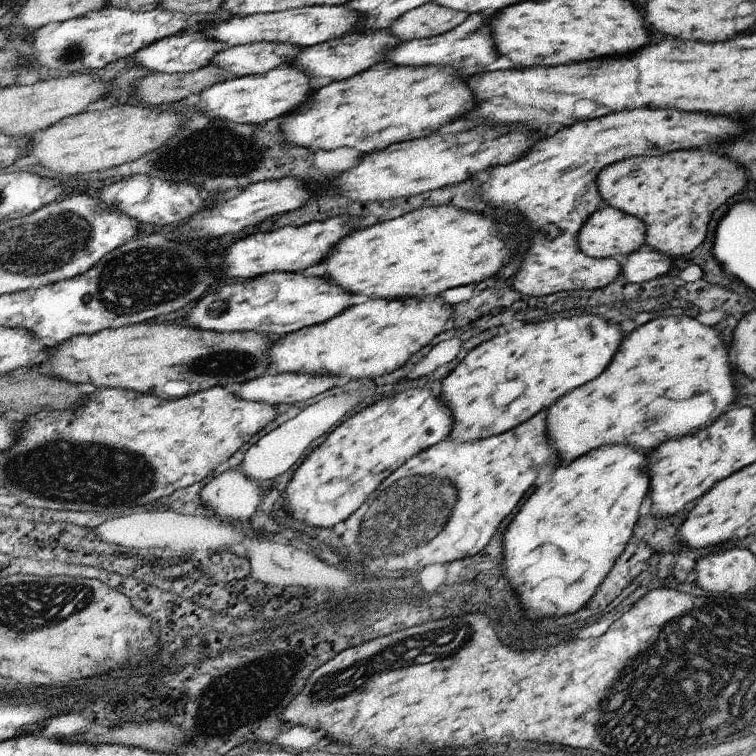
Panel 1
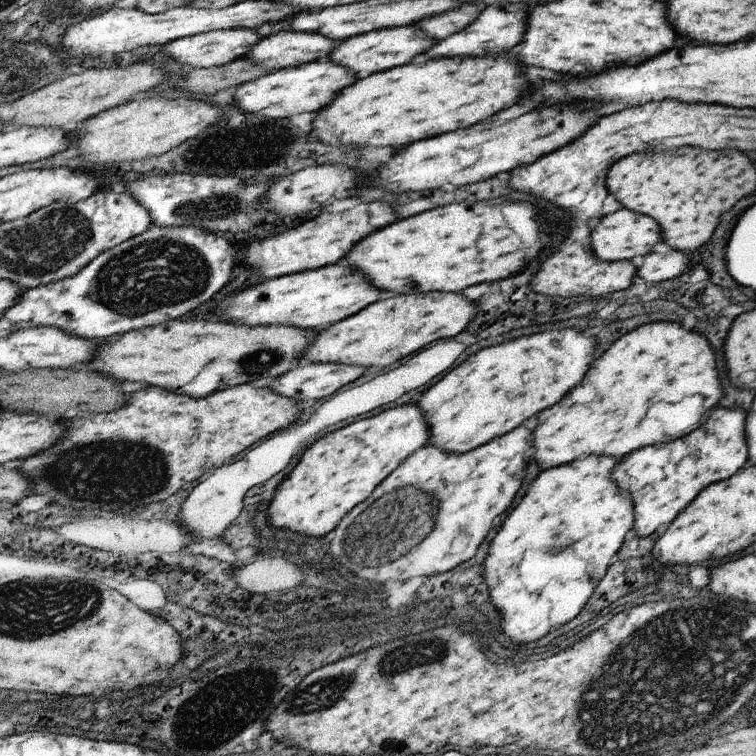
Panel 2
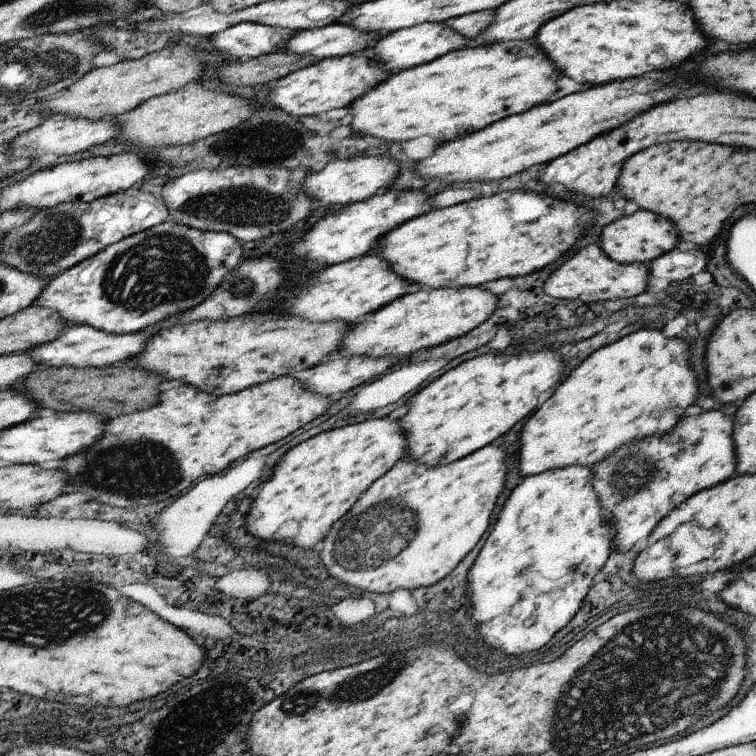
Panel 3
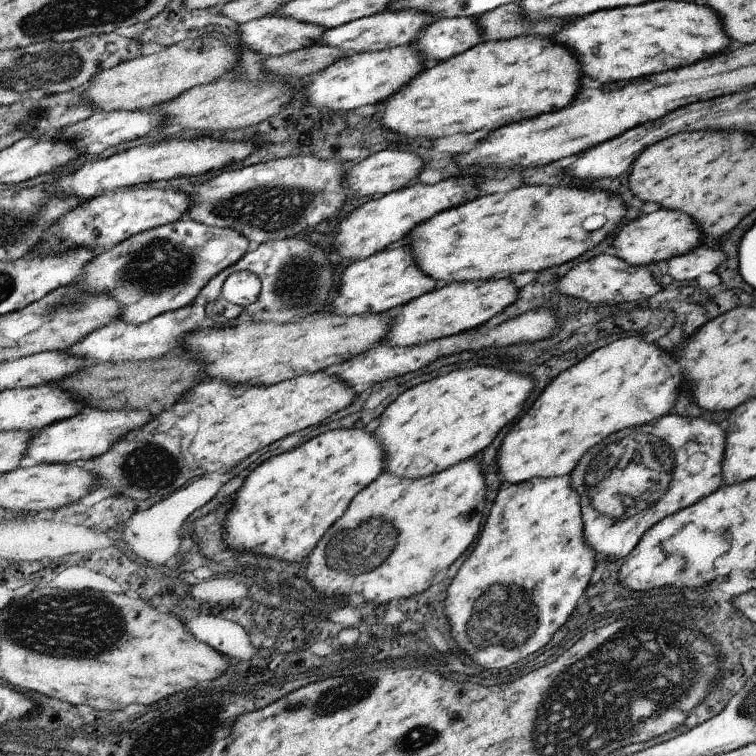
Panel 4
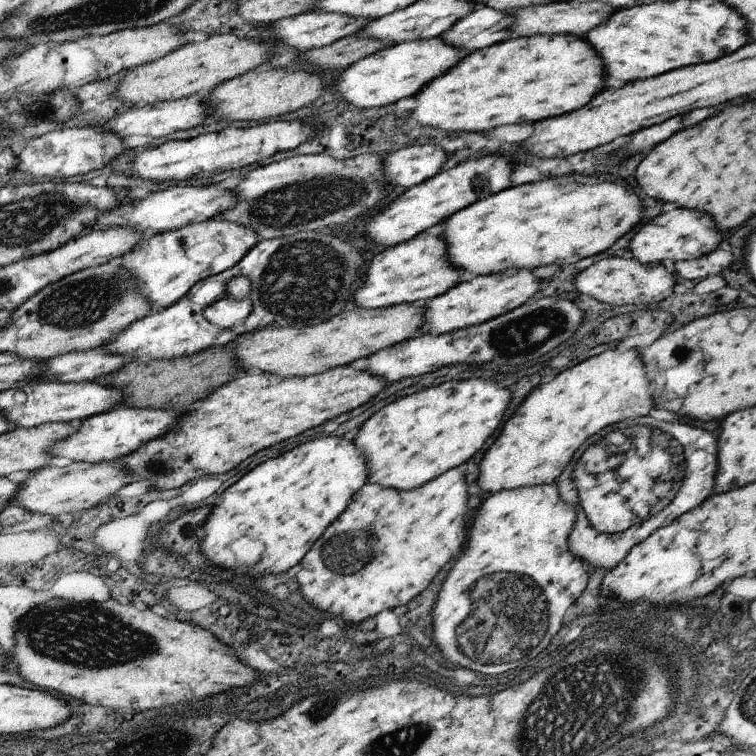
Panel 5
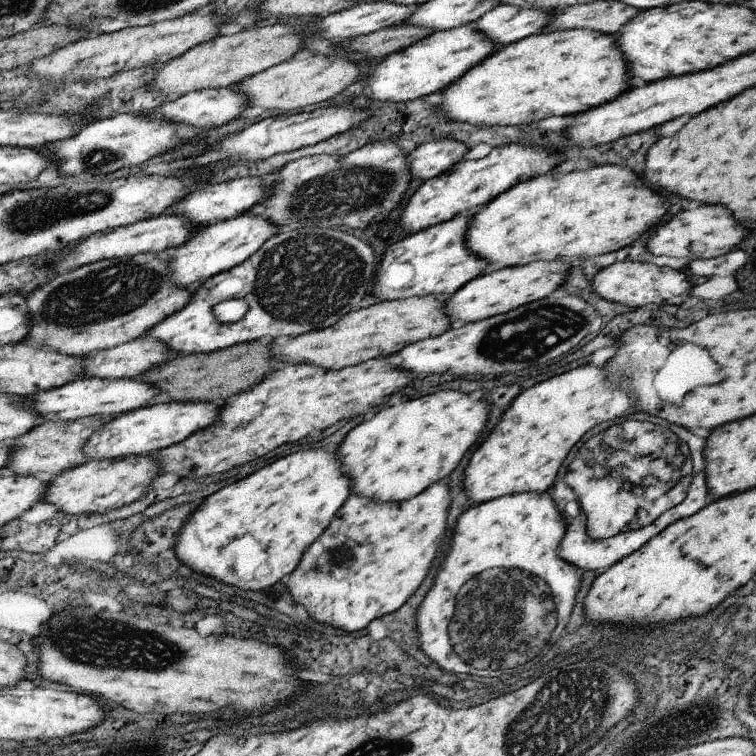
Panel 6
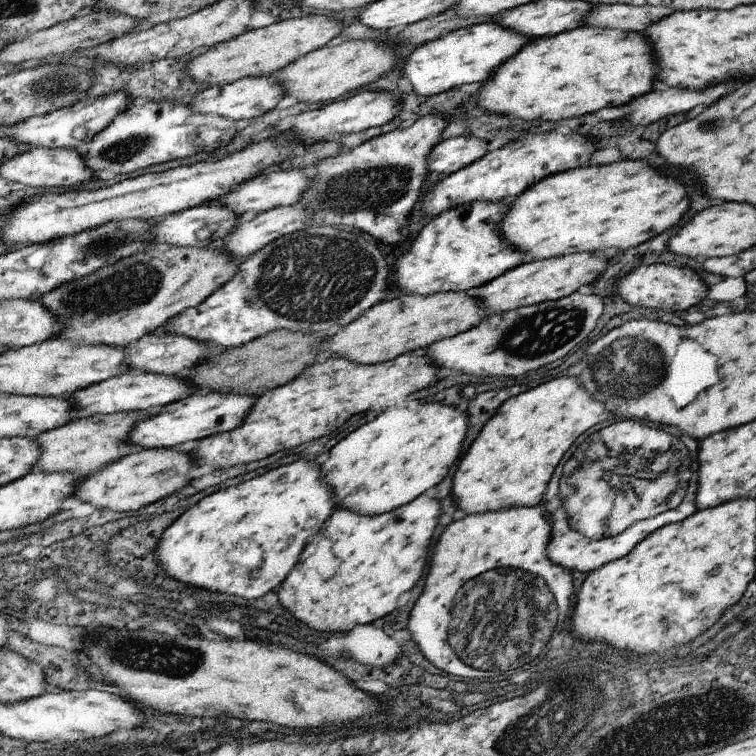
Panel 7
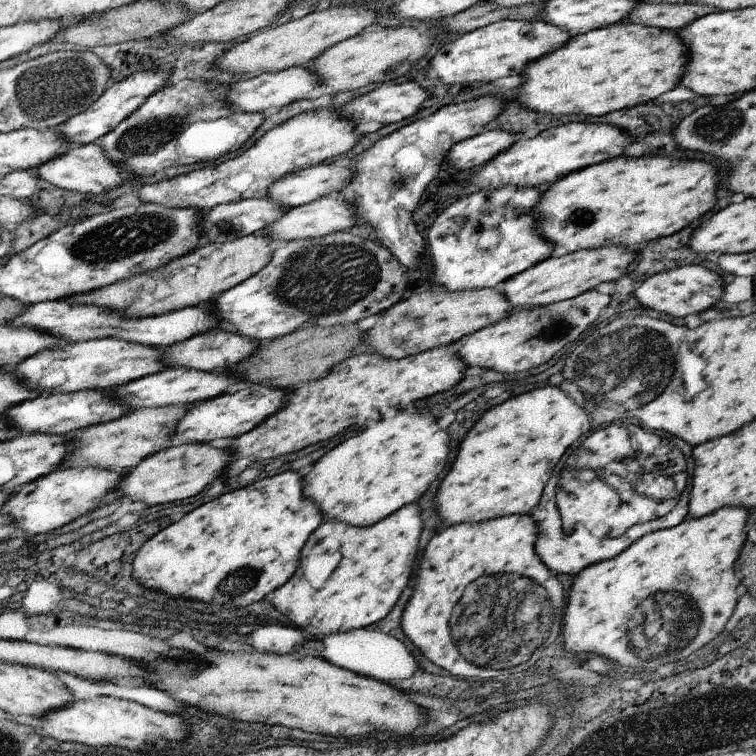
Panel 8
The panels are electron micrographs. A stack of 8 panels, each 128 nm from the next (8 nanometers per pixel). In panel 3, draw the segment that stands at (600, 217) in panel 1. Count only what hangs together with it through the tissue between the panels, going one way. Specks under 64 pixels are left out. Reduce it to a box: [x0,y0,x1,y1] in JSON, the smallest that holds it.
[599,210,678,264]

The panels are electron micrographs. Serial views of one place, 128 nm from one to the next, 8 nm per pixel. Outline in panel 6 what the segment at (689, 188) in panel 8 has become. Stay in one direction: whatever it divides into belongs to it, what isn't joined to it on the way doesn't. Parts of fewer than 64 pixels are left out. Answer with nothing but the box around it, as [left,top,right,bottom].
[465,166,670,275]

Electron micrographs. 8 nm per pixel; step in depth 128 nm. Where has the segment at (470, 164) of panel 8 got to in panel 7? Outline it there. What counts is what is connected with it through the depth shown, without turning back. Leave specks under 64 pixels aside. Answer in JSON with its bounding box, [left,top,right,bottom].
[427,135,486,175]

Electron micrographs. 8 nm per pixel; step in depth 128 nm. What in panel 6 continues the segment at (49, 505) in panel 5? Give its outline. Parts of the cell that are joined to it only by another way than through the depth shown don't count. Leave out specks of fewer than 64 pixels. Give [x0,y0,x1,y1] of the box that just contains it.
[40,455,160,514]

